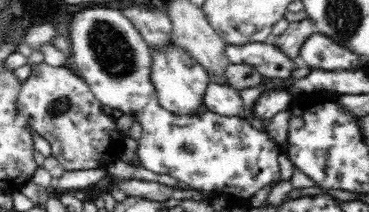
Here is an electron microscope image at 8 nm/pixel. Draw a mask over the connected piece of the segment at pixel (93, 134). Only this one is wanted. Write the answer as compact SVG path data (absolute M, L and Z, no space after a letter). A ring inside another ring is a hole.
M40 62L33 66L31 75L21 83L20 93L16 97L16 107L18 108L19 115L24 115L26 122L30 125L38 135L41 135L46 141L50 142L51 155L62 164L65 171L78 171L82 169L96 169L97 167L103 168L111 163L114 163L122 155L124 151L124 138L126 137L124 132L119 131L116 126L116 118L111 114L103 112L104 105L96 99L96 96L92 93L90 86L86 83L86 80L81 79L78 75L75 75L70 69L65 66L52 67L45 62Z

